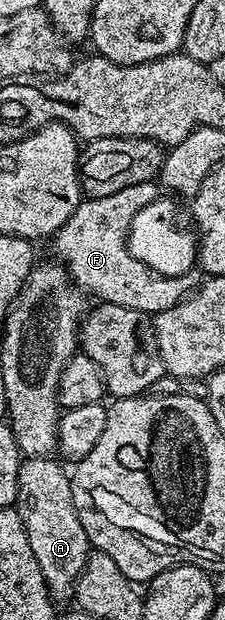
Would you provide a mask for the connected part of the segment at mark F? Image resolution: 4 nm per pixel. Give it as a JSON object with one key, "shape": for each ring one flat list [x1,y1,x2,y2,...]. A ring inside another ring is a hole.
{"shape":[[153,181,132,184,132,188,123,188,112,196,86,198,78,203,76,212,72,212,70,219,53,235,57,261,66,267,71,283,79,290,87,295,95,294,103,303,132,308,147,316,172,308,186,297,185,277,162,277,129,252,127,234,133,217,146,206,148,196,159,193,157,190,160,190,159,183]]}

